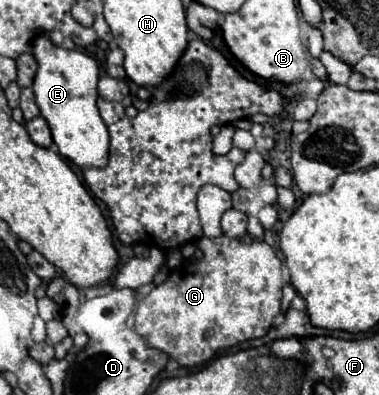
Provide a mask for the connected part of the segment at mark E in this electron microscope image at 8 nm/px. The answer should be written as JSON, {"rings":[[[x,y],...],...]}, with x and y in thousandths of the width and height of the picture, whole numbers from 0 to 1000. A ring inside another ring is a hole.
{"rings":[[[121,84],[95,89],[79,129],[95,139],[95,190],[90,190],[90,246],[106,271],[106,291],[127,306],[137,327],[153,387],[206,423],[274,423],[285,408],[285,327],[259,286],[259,157],[216,129],[174,129],[153,119]]]}

